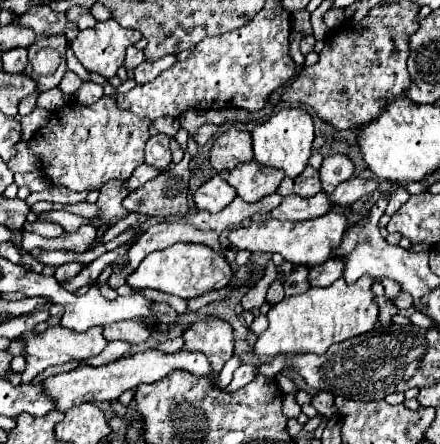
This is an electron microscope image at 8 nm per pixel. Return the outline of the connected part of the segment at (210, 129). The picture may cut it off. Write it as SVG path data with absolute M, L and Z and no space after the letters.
M202 124L202 128L196 132L196 136L194 136L194 140L196 140L196 144L200 144L200 146L204 146L210 138L214 138L214 134L220 130L220 126L216 126L216 124Z

